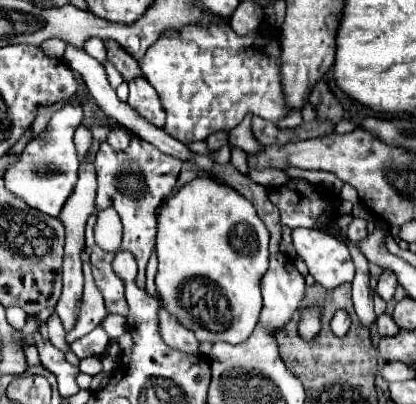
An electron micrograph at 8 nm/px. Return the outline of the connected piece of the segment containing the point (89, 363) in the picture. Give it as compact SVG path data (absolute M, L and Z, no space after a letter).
M96 357L82 359L82 362L80 362L80 372L84 372L84 374L90 374L90 376L96 376L96 374L100 374L100 372L102 372L101 360Z

